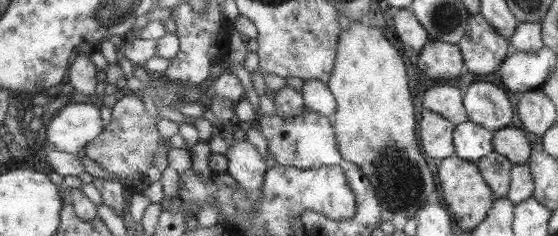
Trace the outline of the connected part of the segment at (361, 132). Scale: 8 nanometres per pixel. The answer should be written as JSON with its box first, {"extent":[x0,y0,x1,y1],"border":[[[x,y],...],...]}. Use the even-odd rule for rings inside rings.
{"extent":[327,21,435,217],"border":[[[352,21],[337,42],[336,61],[327,86],[337,102],[331,118],[344,159],[364,171],[387,210],[415,217],[427,196],[435,192],[435,182],[419,148],[405,62],[397,48],[389,44],[375,24],[364,26],[361,21]]]}

